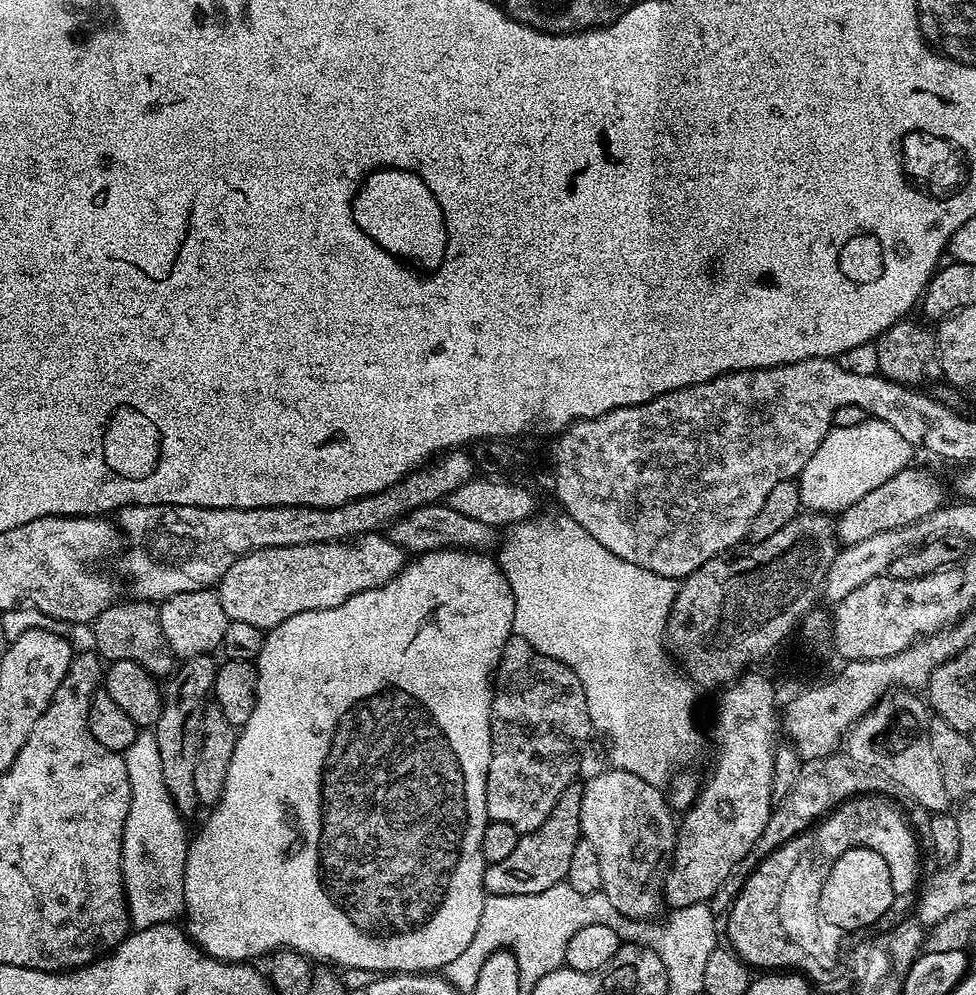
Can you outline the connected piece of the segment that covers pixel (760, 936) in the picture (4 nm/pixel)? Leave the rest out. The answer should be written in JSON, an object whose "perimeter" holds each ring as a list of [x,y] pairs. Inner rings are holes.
{"perimeter":[[[869,794],[846,800],[839,808],[827,813],[815,825],[811,836],[810,839],[807,835],[798,836],[796,839],[786,842],[778,851],[771,852],[750,873],[738,898],[726,913],[729,940],[727,943],[732,951],[753,969],[799,970],[809,977],[825,975],[826,971],[820,963],[814,962],[810,955],[798,951],[792,944],[788,931],[785,931],[785,927],[782,926],[779,903],[782,900],[788,900],[788,894],[792,894],[792,892],[808,892],[808,900],[812,900],[812,896],[816,896],[816,888],[822,890],[822,886],[826,882],[826,874],[830,874],[830,866],[834,866],[836,859],[846,850],[869,848],[882,854],[882,858],[886,858],[886,866],[890,866],[893,893],[900,895],[917,891],[916,879],[920,876],[919,850],[921,851],[921,849],[918,847],[916,833],[912,825],[908,823],[905,813],[899,807],[889,803],[887,799],[876,794]],[[807,850],[812,850],[816,854],[820,850],[824,850],[824,854],[820,858],[828,858],[826,868],[820,868],[820,862],[824,862],[824,860],[818,860],[818,880],[806,880],[808,876],[812,876],[810,870],[806,874],[792,872],[792,868],[796,868],[796,870],[800,868],[800,864],[798,864],[800,852],[804,856],[804,854],[808,854]],[[802,884],[806,884],[806,890],[802,888]]]}

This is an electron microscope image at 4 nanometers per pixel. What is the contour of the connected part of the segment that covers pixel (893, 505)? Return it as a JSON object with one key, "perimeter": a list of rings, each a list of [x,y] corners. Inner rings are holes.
{"perimeter":[[[909,466],[894,478],[886,478],[882,486],[870,490],[858,502],[854,502],[850,507],[835,517],[836,539],[841,545],[862,542],[862,538],[871,538],[874,534],[882,534],[882,530],[896,530],[902,526],[910,526],[926,514],[944,507],[946,497],[944,497],[944,484],[932,472],[927,472],[924,468]]]}

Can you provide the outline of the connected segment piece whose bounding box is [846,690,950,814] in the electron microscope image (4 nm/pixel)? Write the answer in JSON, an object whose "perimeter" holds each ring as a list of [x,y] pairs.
{"perimeter":[[[896,690],[885,696],[883,701],[869,710],[848,733],[846,754],[854,758],[854,762],[862,762],[862,766],[877,768],[882,770],[882,774],[894,778],[894,782],[898,782],[898,786],[902,786],[902,790],[906,790],[910,798],[926,806],[928,812],[933,814],[947,812],[950,808],[950,798],[946,794],[946,785],[942,783],[942,770],[938,770],[938,758],[934,758],[934,750],[930,746],[930,730],[928,729],[930,712],[925,701],[921,697],[919,700],[916,696],[919,695],[908,690]]]}

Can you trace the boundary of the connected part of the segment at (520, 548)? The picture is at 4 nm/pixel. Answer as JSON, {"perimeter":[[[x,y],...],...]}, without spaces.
{"perimeter":[[[540,514],[533,519],[523,520],[520,524],[511,525],[507,529],[506,535],[508,537],[505,540],[503,537],[502,545],[498,550],[498,553],[500,552],[498,563],[500,569],[506,574],[508,585],[514,594],[513,633],[524,638],[530,646],[534,646],[534,650],[562,662],[570,670],[574,670],[574,674],[586,694],[586,706],[592,719],[592,727],[599,735],[601,732],[608,739],[608,756],[612,759],[609,760],[611,767],[621,768],[630,774],[638,774],[638,778],[657,786],[667,785],[677,771],[676,763],[687,754],[688,747],[692,744],[692,703],[696,700],[695,694],[692,693],[693,685],[674,667],[673,661],[666,651],[665,641],[662,639],[664,625],[668,622],[668,615],[676,597],[677,581],[671,576],[659,576],[650,570],[639,568],[610,554],[610,550],[606,550],[606,546],[602,546],[602,542],[598,542],[593,536],[586,534],[586,530],[582,530],[582,526],[578,526],[578,522],[574,522],[569,516],[563,514],[557,514],[557,516]]]}

